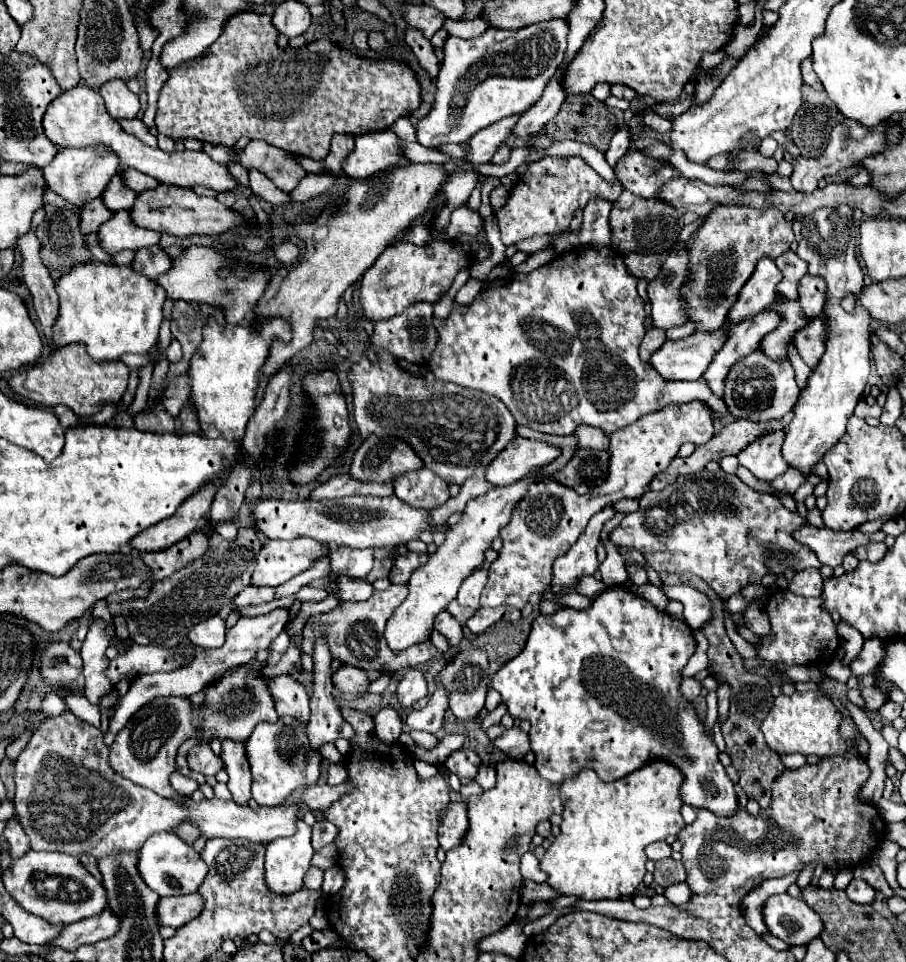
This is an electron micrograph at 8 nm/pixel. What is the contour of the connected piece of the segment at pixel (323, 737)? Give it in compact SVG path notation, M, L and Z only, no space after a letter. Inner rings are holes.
M318 637L314 641L314 693L310 701L310 721L308 721L308 737L314 749L320 747L320 743L336 741L338 737L352 739L356 731L352 725L342 717L340 707L336 705L332 697L332 655L328 649L328 643L324 637Z

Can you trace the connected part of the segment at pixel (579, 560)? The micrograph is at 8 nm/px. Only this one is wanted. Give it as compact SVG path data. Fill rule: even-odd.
M606 507L600 513L596 513L590 521L580 539L566 551L566 555L558 557L552 567L552 593L564 593L568 589L574 589L576 583L586 577L594 575L600 561L596 557L596 547L600 543L600 531L602 525L614 517L614 507Z

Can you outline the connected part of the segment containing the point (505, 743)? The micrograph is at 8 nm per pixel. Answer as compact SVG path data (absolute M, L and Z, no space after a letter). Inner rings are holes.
M512 727L512 729L504 731L504 735L500 735L498 739L492 739L490 745L494 749L506 753L508 757L514 757L514 759L522 759L530 751L528 735L524 731L520 731L518 727Z

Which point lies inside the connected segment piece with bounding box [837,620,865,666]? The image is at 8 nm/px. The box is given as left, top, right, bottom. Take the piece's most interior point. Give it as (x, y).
(851, 639)

